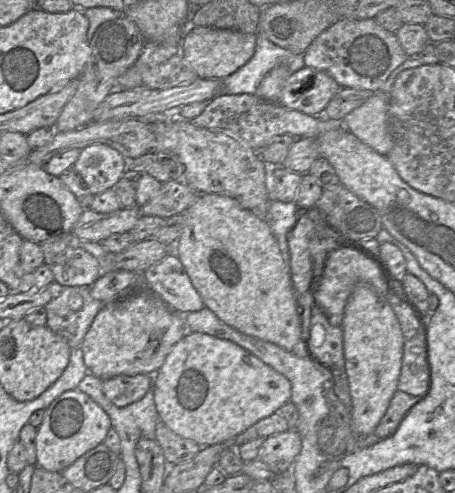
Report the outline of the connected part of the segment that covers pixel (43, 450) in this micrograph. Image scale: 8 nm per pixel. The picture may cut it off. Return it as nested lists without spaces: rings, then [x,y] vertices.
[[[78,389],[66,391],[45,409],[36,436],[35,466],[61,473],[86,452],[104,443],[111,428],[110,417],[91,397]]]

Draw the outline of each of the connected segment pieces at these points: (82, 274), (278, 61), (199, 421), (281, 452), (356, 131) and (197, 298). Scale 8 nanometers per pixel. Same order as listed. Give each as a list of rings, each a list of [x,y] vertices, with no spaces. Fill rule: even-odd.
[[[72,233],[61,235],[46,242],[39,243],[44,255],[44,264],[52,271],[54,281],[64,287],[89,286],[109,273],[109,260],[105,257],[110,253],[101,242],[82,240]]]
[[[256,34],[256,49],[252,58],[240,69],[222,81],[222,94],[256,95],[262,79],[276,66],[285,66],[291,74],[304,65],[304,54],[293,54],[269,41],[263,34]]]
[[[202,332],[186,333],[186,335],[171,349],[164,364],[153,376],[153,387],[155,404],[160,422],[164,423],[174,433],[196,442],[201,447],[231,442],[236,436],[246,431],[261,419],[276,413],[281,406],[289,402],[291,399],[291,383],[288,378],[277,372],[271,366],[265,364],[254,354],[238,344]]]
[[[288,429],[264,440],[258,460],[267,464],[278,475],[285,471],[291,471],[290,467],[294,464],[301,450],[300,435],[296,430]]]
[[[385,93],[371,96],[364,104],[347,114],[341,123],[345,129],[382,156],[387,156],[393,148],[389,130],[388,95]]]
[[[169,253],[142,273],[145,285],[177,312],[199,311],[205,304],[176,254]]]

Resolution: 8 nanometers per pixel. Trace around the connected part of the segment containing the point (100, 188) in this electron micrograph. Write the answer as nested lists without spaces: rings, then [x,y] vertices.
[[[103,144],[91,145],[81,150],[72,169],[81,176],[85,185],[95,196],[112,189],[116,185],[127,169],[127,159],[110,146]]]

